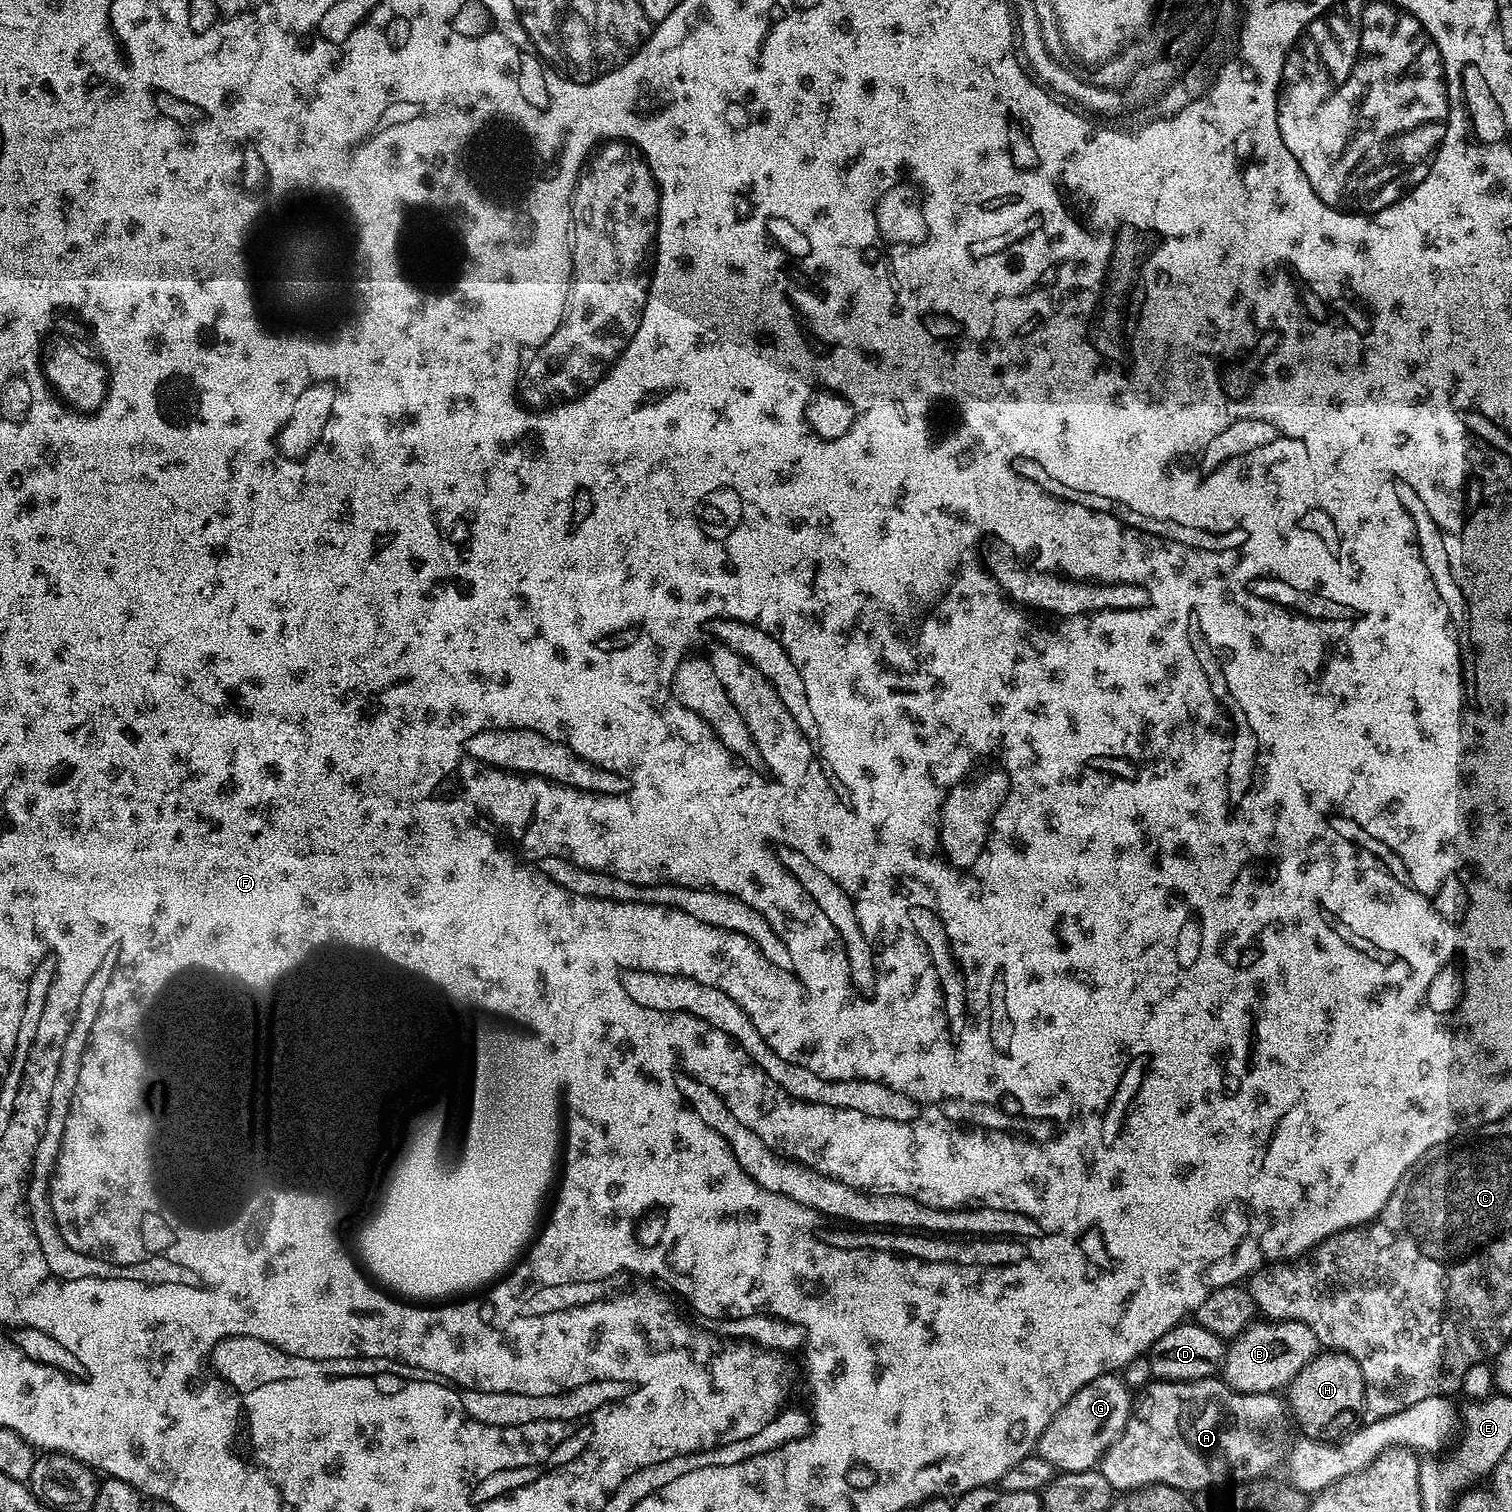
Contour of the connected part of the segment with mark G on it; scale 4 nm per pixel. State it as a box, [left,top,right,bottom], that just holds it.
[1035,1374,1133,1473]

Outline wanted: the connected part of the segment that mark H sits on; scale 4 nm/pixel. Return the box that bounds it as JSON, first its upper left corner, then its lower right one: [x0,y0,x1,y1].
[1286,1351,1364,1438]

